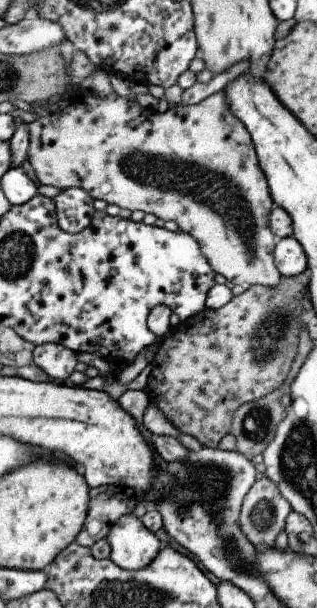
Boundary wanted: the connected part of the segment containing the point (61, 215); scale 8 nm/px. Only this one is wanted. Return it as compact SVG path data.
M73 187L62 190L53 199L53 202L58 225L66 233L82 232L90 226L94 214L96 214L94 199L82 188Z

